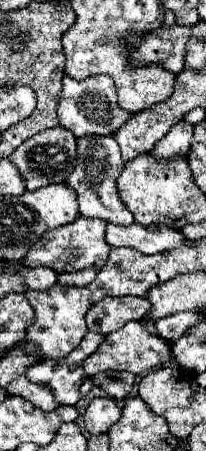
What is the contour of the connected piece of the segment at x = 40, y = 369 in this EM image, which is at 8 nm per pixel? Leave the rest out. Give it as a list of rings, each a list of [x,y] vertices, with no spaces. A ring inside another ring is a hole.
[[[88,333],[86,339],[62,359],[44,359],[38,365],[30,367],[28,377],[34,383],[48,383],[62,405],[76,405],[80,399],[80,385],[88,379],[82,369],[84,359],[88,359],[104,341],[100,333]]]

